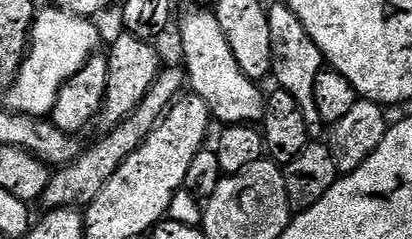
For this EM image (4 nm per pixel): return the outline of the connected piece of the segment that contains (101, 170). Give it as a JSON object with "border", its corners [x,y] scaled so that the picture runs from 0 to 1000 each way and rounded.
{"border":[[[386,289],[369,368],[359,368],[350,418],[340,418],[340,435],[311,494],[303,494],[274,544],[255,548],[245,565],[250,577],[231,611],[218,611],[211,628],[206,615],[182,678],[138,699],[124,724],[117,787],[107,787],[107,820],[97,837],[100,858],[112,858],[114,883],[216,862],[223,837],[233,837],[243,787],[252,787],[252,770],[262,770],[262,753],[272,753],[272,720],[282,720],[282,703],[291,703],[291,686],[301,686],[301,669],[311,669],[311,653],[320,653],[320,636],[330,636],[330,619],[340,619],[345,590],[383,531],[386,510],[400,494],[403,464],[422,439],[454,360],[456,314],[449,289]]]}

